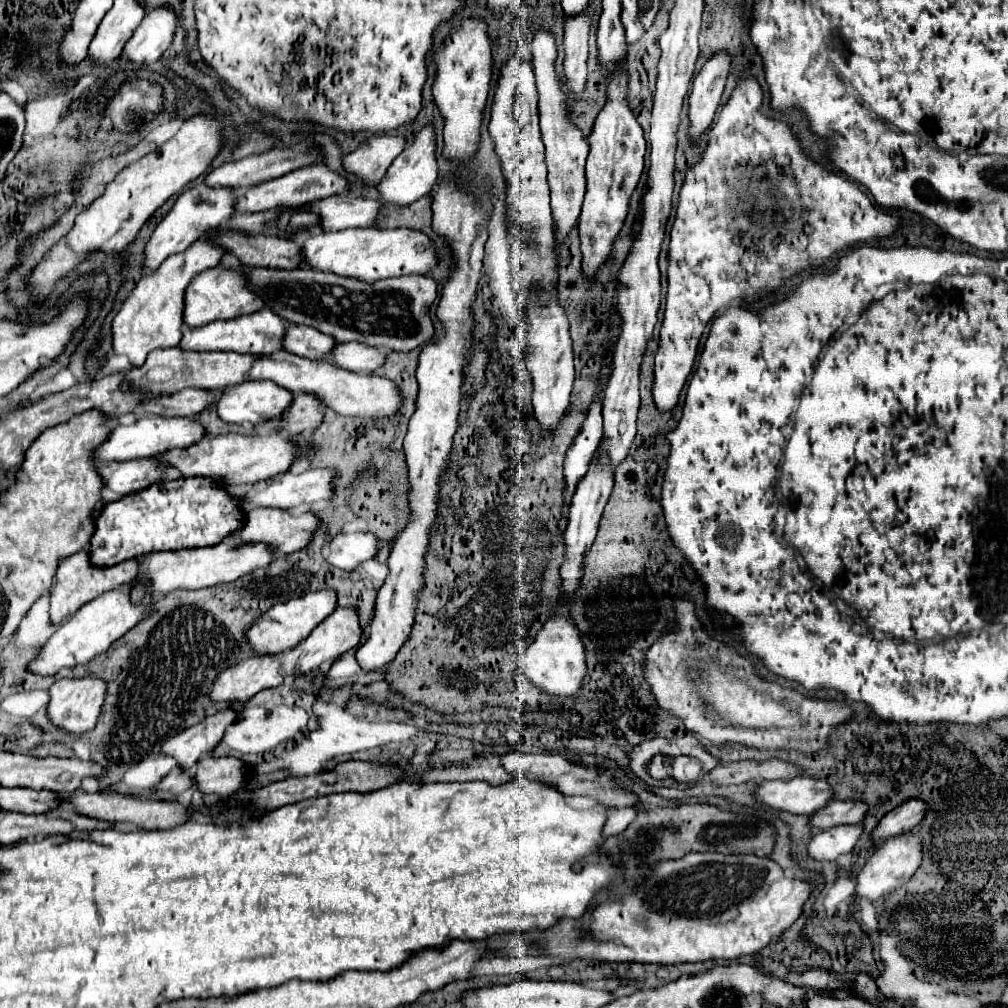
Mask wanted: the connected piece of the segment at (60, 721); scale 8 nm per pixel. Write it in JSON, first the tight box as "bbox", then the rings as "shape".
{"bbox":[48,676,106,734],"shape":[[[94,676],[62,678],[62,680],[56,680],[50,688],[48,716],[56,726],[64,728],[70,734],[84,734],[96,726],[104,698],[106,698],[106,684],[102,682],[102,678],[94,678]]]}

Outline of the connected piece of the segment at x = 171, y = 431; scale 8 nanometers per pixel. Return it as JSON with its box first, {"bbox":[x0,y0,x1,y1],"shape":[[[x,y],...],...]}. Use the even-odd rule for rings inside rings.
{"bbox":[94,416,206,462],"shape":[[[146,416],[136,420],[134,424],[120,424],[112,430],[110,438],[100,444],[100,448],[94,452],[98,462],[124,462],[124,460],[136,460],[146,456],[156,456],[172,448],[186,448],[194,442],[200,442],[206,436],[206,428],[196,418],[162,418],[162,416]]]}

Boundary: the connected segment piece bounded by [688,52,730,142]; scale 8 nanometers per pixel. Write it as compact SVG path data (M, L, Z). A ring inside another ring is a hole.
M720 52L718 56L704 64L704 68L696 74L692 82L690 128L688 128L688 136L692 142L698 142L714 120L724 90L724 82L728 76L728 66L730 66L728 56Z

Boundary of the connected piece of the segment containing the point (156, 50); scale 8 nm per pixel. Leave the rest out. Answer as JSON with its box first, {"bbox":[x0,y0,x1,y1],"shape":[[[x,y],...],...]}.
{"bbox":[124,6,178,62],"shape":[[[160,6],[146,14],[124,46],[124,56],[130,62],[156,62],[172,44],[178,16],[172,6]]]}

